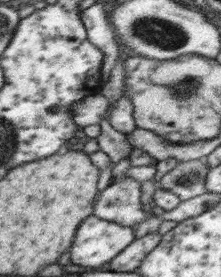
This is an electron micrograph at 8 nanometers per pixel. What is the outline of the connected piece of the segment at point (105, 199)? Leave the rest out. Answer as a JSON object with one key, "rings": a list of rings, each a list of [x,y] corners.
{"rings":[[[125,157],[112,169],[112,182],[100,192],[95,201],[95,216],[136,228],[146,218],[153,217],[152,211],[143,210],[141,183],[126,175],[132,166],[130,157]]]}

